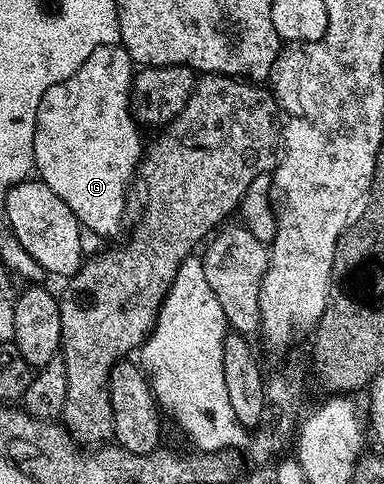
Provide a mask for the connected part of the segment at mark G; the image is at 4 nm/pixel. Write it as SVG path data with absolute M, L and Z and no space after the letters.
M101 46L76 68L76 72L72 72L72 76L68 76L68 80L48 88L38 101L33 169L56 196L72 208L79 223L89 233L91 230L102 238L114 238L122 230L122 221L126 218L126 193L130 190L130 181L135 181L144 153L143 131L130 113L130 89L135 73L136 63L130 59L125 46Z

